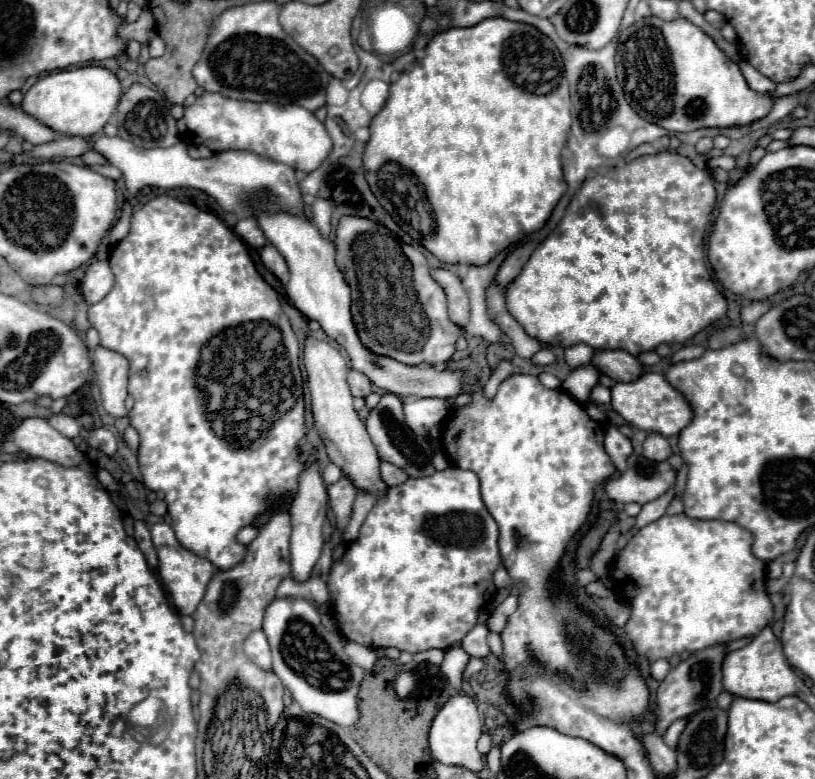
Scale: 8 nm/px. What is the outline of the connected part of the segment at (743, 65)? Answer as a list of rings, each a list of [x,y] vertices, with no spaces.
[[[746,60],[740,62],[740,70],[742,70],[742,74],[744,74],[744,78],[746,78],[746,82],[748,82],[748,86],[750,86],[752,90],[762,92],[762,94],[776,90],[776,82],[772,82],[772,80],[766,78],[766,76],[762,76],[762,74],[760,74],[758,70],[754,70]]]

